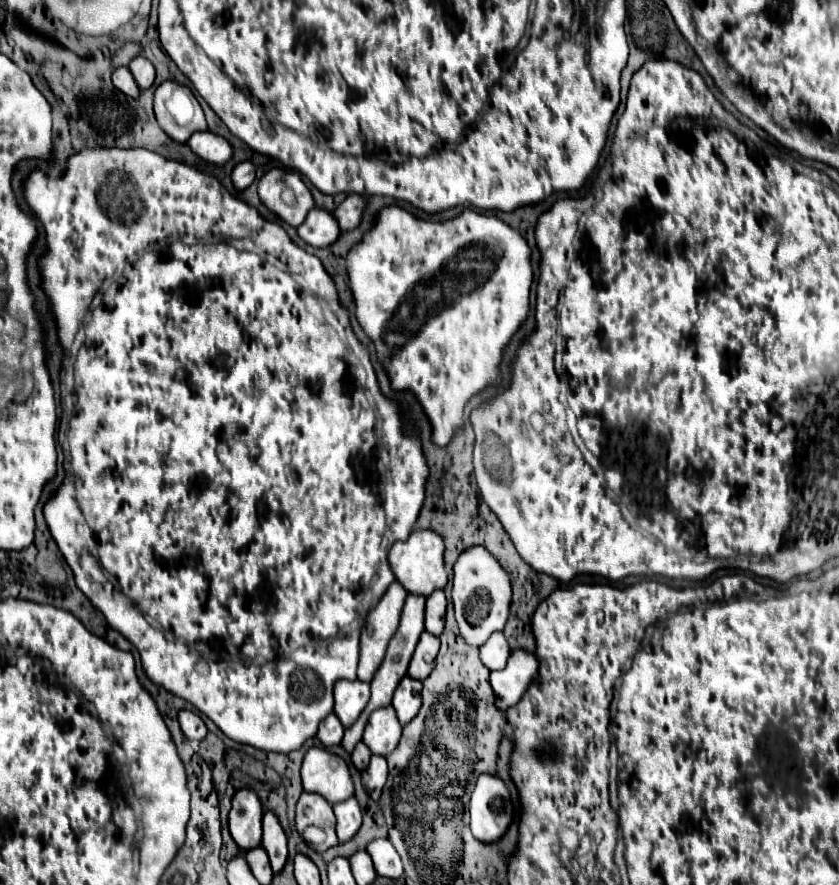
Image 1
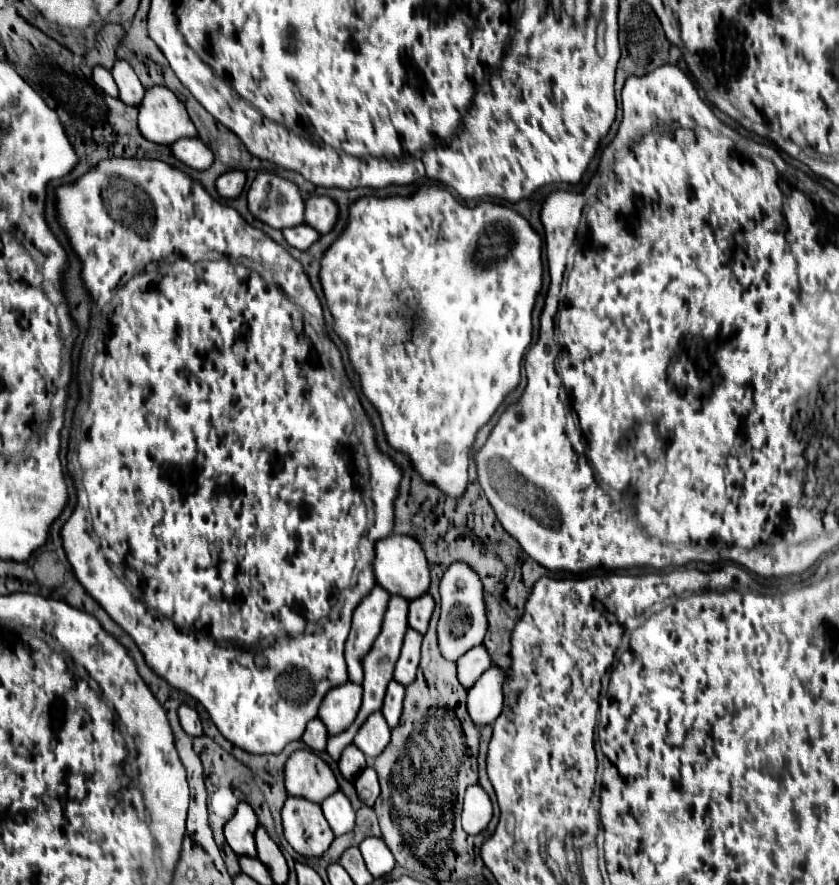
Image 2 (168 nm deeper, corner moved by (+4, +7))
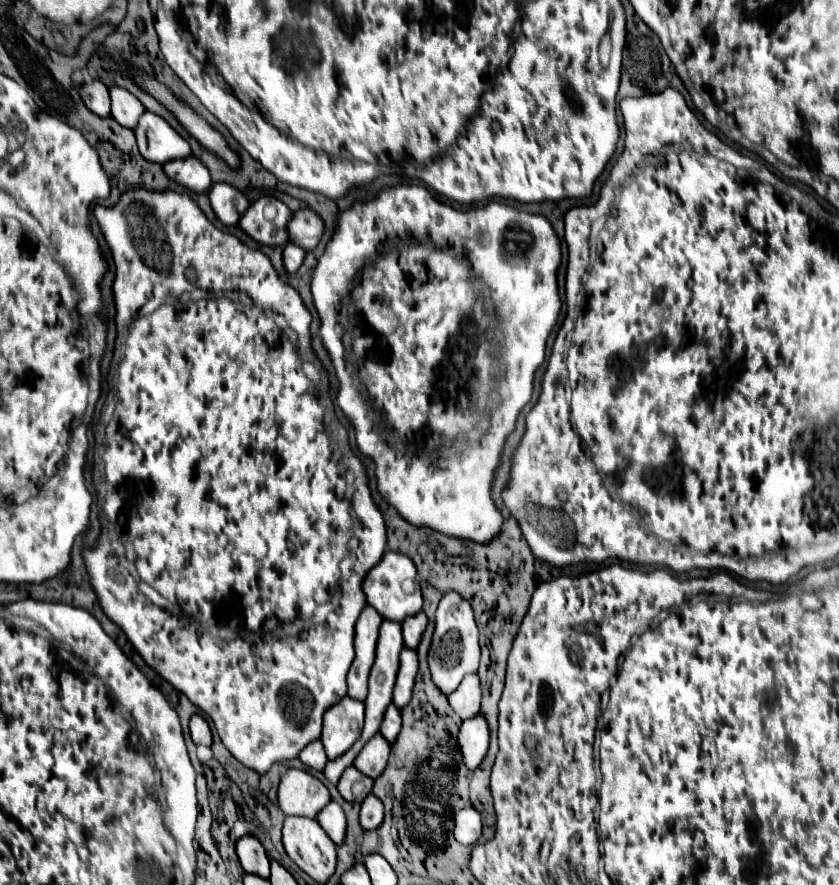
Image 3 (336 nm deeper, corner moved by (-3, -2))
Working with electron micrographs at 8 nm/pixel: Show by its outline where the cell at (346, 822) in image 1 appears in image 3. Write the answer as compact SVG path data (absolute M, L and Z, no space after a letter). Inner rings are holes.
M328 802L328 806L324 806L324 810L318 812L316 820L324 828L324 832L332 838L332 842L336 846L344 842L344 836L346 836L346 816L344 816L342 808L336 802Z

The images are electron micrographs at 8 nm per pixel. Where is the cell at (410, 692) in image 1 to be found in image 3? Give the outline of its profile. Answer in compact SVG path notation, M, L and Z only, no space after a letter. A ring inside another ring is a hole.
M388 706L386 708L386 714L384 714L384 720L382 720L382 726L380 726L380 734L392 744L398 736L402 728L402 718L400 718L400 710L396 706Z

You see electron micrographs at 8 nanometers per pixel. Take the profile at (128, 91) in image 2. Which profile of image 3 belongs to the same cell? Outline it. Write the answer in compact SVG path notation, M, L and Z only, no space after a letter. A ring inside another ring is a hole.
M110 88L110 100L112 100L112 120L116 120L124 128L136 128L138 118L144 114L144 106L124 88Z

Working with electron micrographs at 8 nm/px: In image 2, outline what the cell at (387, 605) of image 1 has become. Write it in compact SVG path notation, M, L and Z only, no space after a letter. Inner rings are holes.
M375 585L353 613L353 627L345 645L349 681L353 683L363 683L363 659L381 631L389 597L391 595L387 591L381 591L381 587Z

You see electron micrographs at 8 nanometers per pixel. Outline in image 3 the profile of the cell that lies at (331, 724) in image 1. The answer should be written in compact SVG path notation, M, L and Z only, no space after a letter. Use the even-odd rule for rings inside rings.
M314 740L310 742L298 756L302 760L302 764L306 764L308 768L312 770L324 770L324 764L326 764L326 754L324 754L324 748L320 744L320 740Z

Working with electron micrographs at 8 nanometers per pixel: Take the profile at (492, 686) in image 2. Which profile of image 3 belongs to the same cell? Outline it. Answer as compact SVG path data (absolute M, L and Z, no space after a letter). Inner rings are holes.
M478 714L472 720L464 720L460 726L456 742L458 742L458 750L462 754L462 762L466 768L470 768L470 772L474 772L478 768L478 764L482 762L482 758L486 756L488 740L490 740L488 734L490 734L488 724Z

